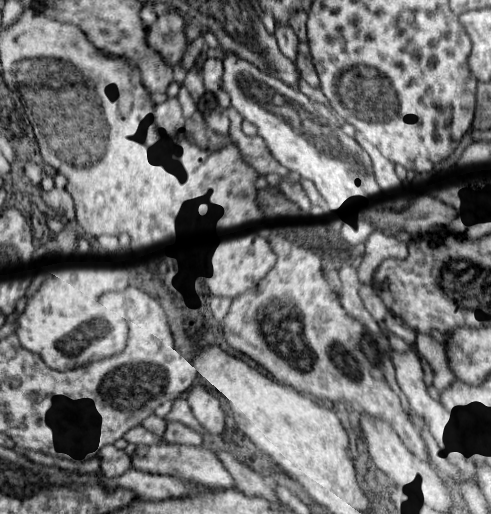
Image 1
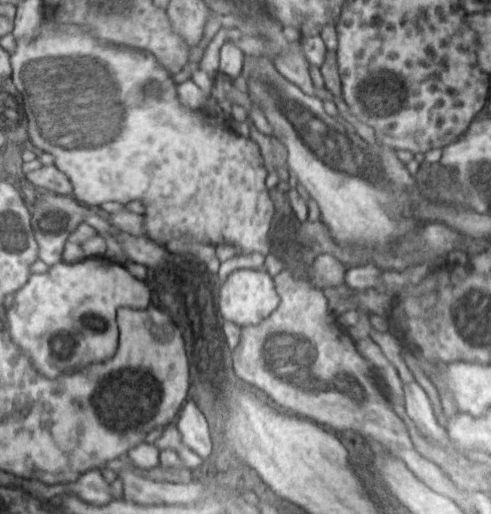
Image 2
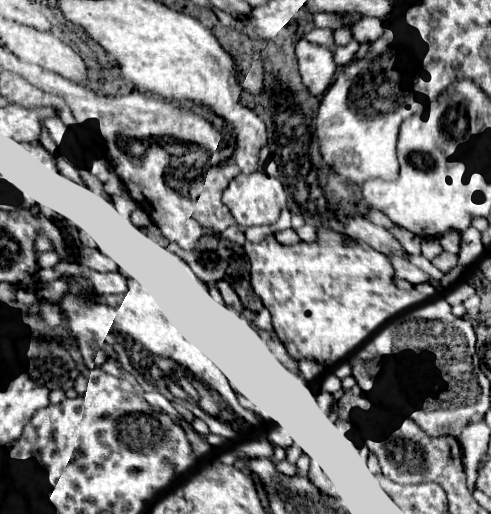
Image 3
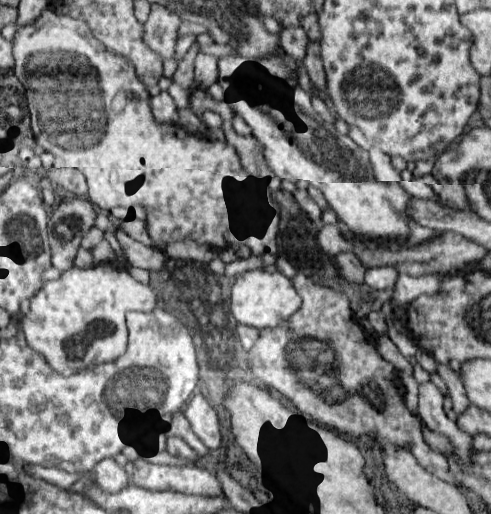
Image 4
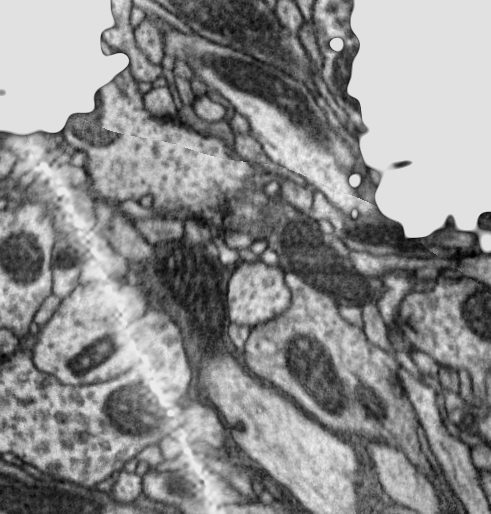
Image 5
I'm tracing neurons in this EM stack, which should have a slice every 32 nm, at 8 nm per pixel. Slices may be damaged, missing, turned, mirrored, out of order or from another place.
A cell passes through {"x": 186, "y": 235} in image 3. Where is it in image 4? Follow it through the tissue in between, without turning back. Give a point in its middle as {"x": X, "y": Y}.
{"x": 350, "y": 269}

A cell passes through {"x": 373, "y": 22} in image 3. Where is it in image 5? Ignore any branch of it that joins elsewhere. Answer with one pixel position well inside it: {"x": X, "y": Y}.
{"x": 171, "y": 447}

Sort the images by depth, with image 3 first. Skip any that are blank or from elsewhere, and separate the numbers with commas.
3, 2, 4, 1, 5

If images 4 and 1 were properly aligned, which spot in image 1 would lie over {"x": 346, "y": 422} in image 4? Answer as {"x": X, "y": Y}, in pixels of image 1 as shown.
{"x": 321, "y": 390}

